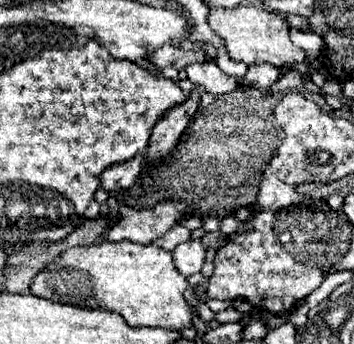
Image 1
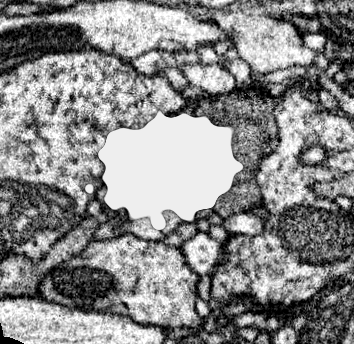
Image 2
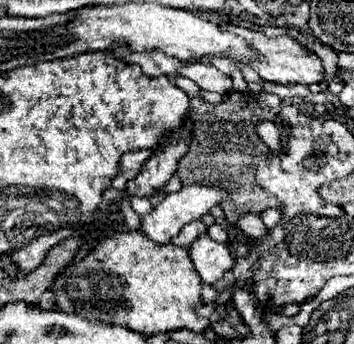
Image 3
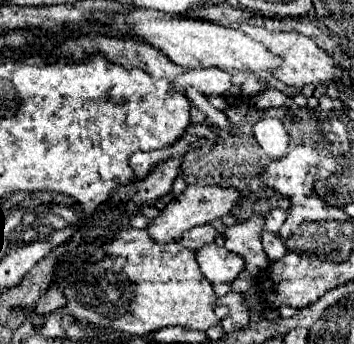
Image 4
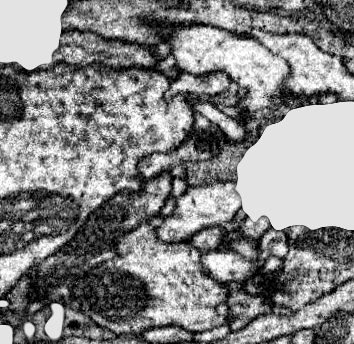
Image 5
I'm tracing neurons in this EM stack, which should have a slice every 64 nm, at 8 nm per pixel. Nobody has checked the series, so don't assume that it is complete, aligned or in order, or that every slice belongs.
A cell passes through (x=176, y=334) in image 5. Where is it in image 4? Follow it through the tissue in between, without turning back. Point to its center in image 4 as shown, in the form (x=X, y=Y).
(x=172, y=335)

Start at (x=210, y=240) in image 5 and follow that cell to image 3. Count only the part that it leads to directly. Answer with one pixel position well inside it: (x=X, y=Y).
(x=186, y=236)

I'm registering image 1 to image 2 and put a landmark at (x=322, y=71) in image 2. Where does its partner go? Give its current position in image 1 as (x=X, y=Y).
(x=322, y=74)

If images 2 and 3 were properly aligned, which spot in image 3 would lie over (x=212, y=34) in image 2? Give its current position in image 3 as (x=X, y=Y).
(x=210, y=36)

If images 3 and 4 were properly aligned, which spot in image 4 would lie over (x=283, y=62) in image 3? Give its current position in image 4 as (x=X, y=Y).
(x=285, y=56)

